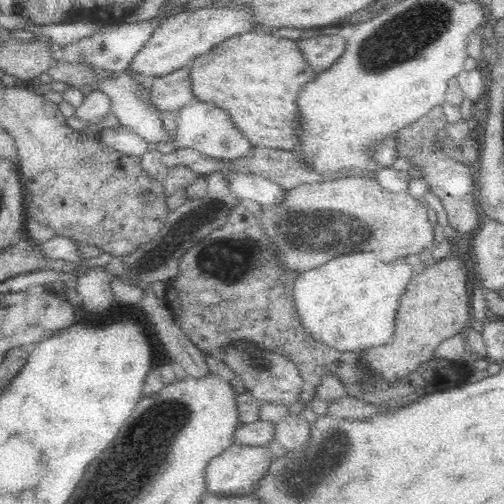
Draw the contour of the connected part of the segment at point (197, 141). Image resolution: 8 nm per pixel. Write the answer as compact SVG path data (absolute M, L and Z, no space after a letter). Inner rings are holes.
M196 100L196 103L187 105L176 114L178 146L194 149L208 157L228 161L229 163L237 158L242 158L242 156L252 154L250 150L258 147L256 144L252 144L249 138L246 138L243 132L237 128L237 124L232 122L232 117L228 115L228 111L220 110L216 105L207 102Z

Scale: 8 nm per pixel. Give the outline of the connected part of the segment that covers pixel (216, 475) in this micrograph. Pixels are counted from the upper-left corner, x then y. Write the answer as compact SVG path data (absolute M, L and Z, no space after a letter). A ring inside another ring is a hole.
M233 444L210 460L209 465L205 468L206 490L222 496L248 495L253 491L253 486L258 480L268 472L269 466L275 458L268 450L268 445Z

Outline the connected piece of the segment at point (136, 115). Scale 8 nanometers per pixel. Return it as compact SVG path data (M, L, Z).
M112 72L98 82L96 89L109 96L111 114L120 121L122 127L127 127L126 130L138 134L148 144L172 144L174 139L164 129L161 118L142 101L135 86L130 74Z

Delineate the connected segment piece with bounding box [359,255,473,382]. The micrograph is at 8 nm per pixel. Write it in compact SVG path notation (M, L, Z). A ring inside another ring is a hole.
M452 255L422 266L422 270L410 279L399 302L392 340L381 347L361 351L359 364L369 368L373 374L379 374L387 382L396 382L437 356L440 343L465 332L473 320L471 296L466 288L467 274L468 264Z

